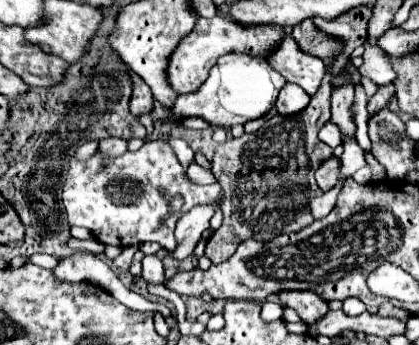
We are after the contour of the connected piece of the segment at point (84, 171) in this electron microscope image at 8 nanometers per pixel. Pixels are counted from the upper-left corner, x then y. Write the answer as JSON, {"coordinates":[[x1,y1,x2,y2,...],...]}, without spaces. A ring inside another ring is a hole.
{"coordinates":[[160,138,160,140,146,140,144,146,138,152,122,154,120,158,110,162,104,170,100,170,100,156,92,156,86,162,78,162,76,158,72,158,70,170,66,174,66,182,64,182,64,188,62,188,62,202,64,202,66,214,68,214,68,224,88,228,92,232,92,236,102,244,112,244,112,246,124,248,124,246,138,246,138,244,144,244,144,242,158,242,162,248,174,250,176,248,176,238,174,238,176,220,184,212,188,212,192,206,212,202,218,194,220,194,218,184,210,184,210,186,192,184,186,178,184,168,178,162,172,146,164,138],[174,194,184,196,184,206,182,206,182,212,166,218,168,216,168,200]]}

